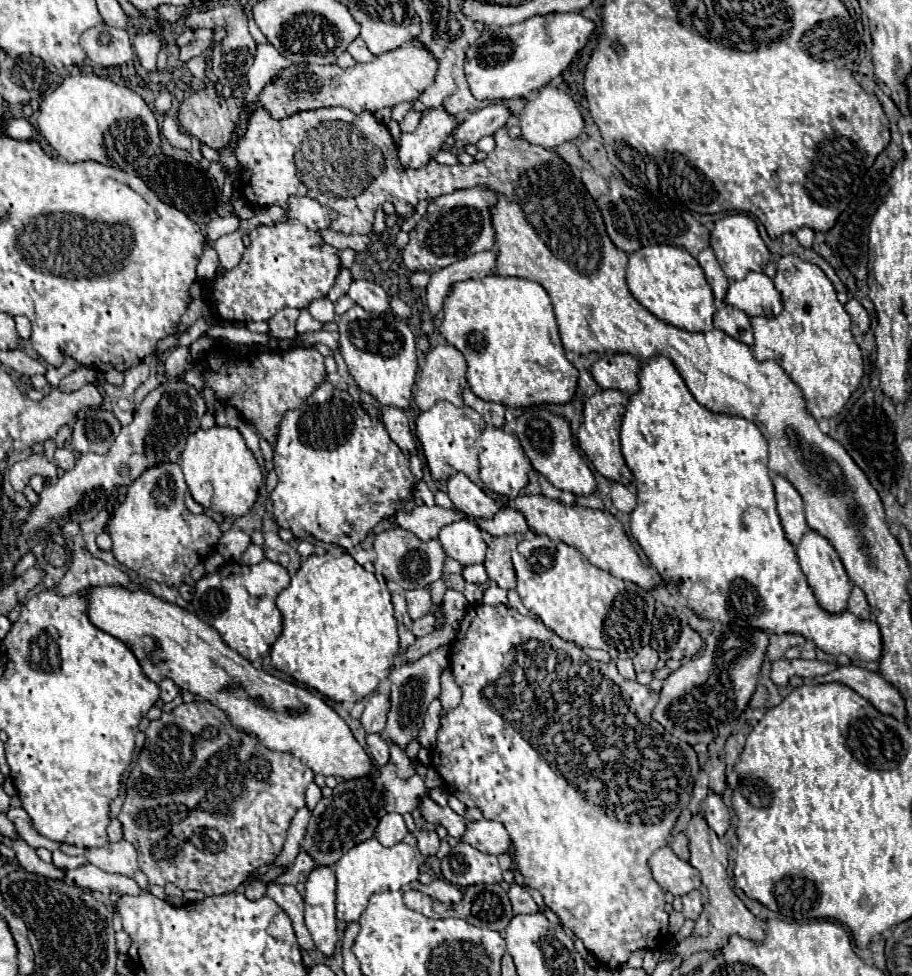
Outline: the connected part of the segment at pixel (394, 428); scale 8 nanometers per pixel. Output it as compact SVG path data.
M384 407L384 411L382 411L382 423L386 425L392 441L402 451L408 451L412 455L416 453L416 443L414 443L414 437L410 433L410 423L408 423L408 417L404 415L402 409Z

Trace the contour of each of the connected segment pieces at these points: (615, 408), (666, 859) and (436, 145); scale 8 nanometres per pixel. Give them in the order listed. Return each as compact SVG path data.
M606 389L606 391L596 391L586 403L586 411L588 411L588 427L596 427L596 431L588 431L588 437L578 437L582 451L586 453L586 457L592 461L592 465L596 467L596 471L600 475L604 475L610 481L618 481L622 485L628 485L632 481L632 471L628 469L622 451L620 451L620 425L622 425L622 417L624 417L624 409L626 409L628 397L622 391L614 391L614 389Z
M670 847L658 849L648 863L656 883L664 891L682 897L694 889L700 889L700 873L688 861L676 857Z
M430 109L414 133L402 133L398 141L398 157L404 167L424 167L450 137L460 121L446 109Z

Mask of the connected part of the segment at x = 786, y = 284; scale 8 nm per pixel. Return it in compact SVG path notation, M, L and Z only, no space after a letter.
M784 255L778 261L774 285L782 293L784 311L772 319L752 317L754 359L776 361L800 387L808 413L816 421L832 419L842 411L864 375L864 361L850 331L850 317L836 299L836 291L824 271L796 255Z

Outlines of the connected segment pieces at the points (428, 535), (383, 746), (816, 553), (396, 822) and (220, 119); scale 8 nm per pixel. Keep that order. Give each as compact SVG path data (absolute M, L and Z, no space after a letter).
M420 505L412 511L398 511L396 513L396 523L406 529L412 531L420 541L430 541L430 539L438 539L438 531L444 525L450 525L454 521L466 519L466 513L458 511L458 509L446 509L440 505Z
M366 735L368 741L368 749L372 759L378 763L378 767L384 767L390 761L390 753L388 753L388 741L384 741L380 735Z
M808 531L800 545L796 547L796 555L798 555L798 563L808 579L808 585L810 589L814 591L816 595L816 601L818 605L826 611L826 613L844 613L846 611L846 605L848 605L848 597L850 597L850 591L852 591L852 581L848 579L846 575L846 569L842 565L842 561L838 559L834 547L822 537L818 535L816 531Z
M388 813L380 819L374 837L384 845L384 847L392 847L396 843L400 843L406 837L408 829L404 825L404 819L400 813Z
M210 87L204 91L192 93L188 99L184 99L184 103L180 105L180 127L184 131L190 131L202 143L206 143L218 151L222 145L226 145L228 141L234 139L234 129L238 125L240 109L242 109L242 99L234 99L234 97L224 99L216 93L216 89Z

